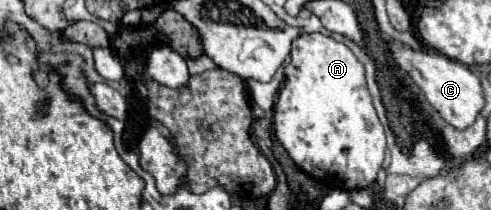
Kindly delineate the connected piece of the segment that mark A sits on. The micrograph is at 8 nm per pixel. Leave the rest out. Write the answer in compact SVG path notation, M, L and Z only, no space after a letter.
M301 33L291 49L291 63L285 67L285 83L273 111L273 125L279 143L299 169L335 189L361 189L375 181L385 157L385 131L379 123L371 93L365 83L365 69L353 51L333 37L321 33Z

